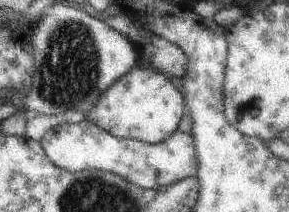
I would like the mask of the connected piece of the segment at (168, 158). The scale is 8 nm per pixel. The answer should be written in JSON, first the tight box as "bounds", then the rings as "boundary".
{"bounds":[40,121,198,189],"boundary":[[[92,121],[63,123],[51,128],[40,140],[45,155],[54,166],[67,171],[94,169],[108,171],[143,189],[171,185],[194,176],[198,170],[193,136],[174,132],[159,143],[145,143],[138,139],[123,139],[101,129]]]}

